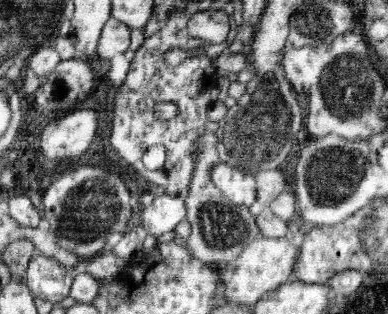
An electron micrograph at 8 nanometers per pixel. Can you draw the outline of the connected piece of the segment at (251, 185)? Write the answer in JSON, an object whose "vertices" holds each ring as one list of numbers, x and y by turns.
{"vertices":[[219,162,212,166,210,179,224,194,228,194,236,205,245,205,251,208,252,211,257,212,259,207,256,200,256,180,254,179,254,175]]}

